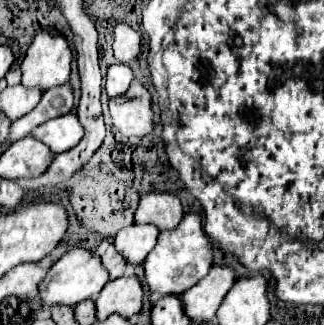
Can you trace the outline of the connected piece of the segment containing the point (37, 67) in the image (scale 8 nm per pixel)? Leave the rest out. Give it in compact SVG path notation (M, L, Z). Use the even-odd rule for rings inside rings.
M53 26L43 28L41 32L35 34L33 44L27 50L27 56L21 62L21 72L23 72L23 86L25 88L53 88L55 84L65 84L71 74L71 60L73 60L73 50L69 40Z

